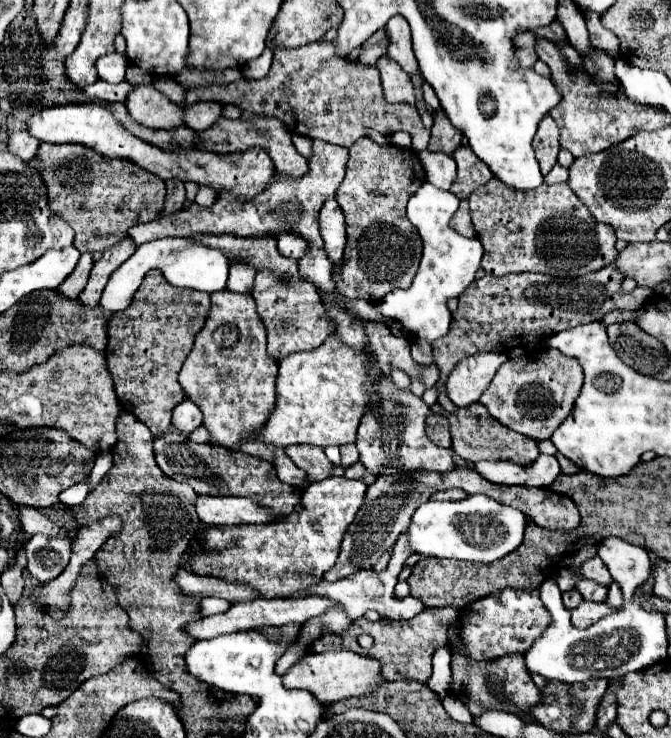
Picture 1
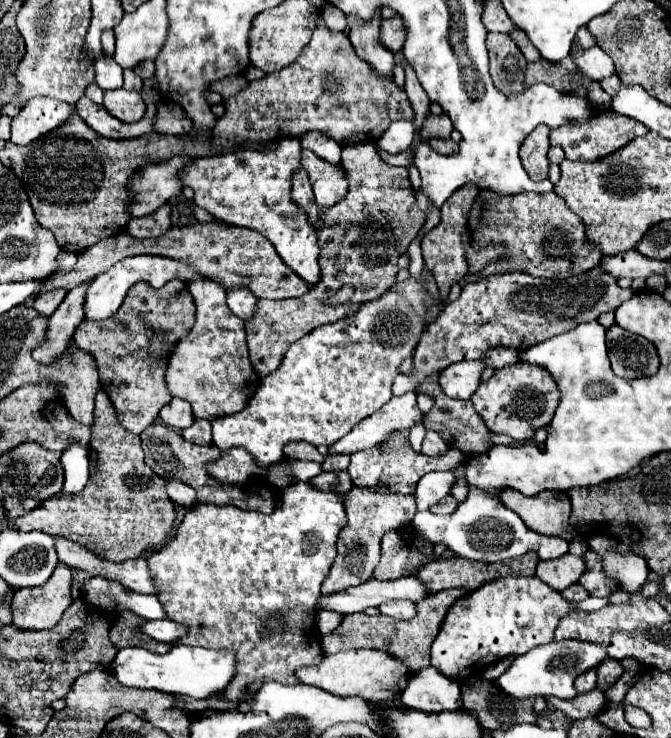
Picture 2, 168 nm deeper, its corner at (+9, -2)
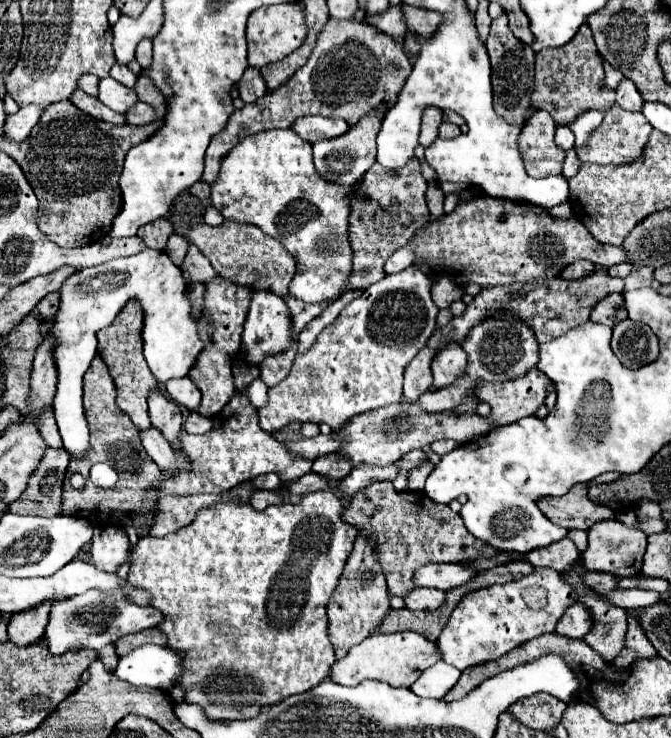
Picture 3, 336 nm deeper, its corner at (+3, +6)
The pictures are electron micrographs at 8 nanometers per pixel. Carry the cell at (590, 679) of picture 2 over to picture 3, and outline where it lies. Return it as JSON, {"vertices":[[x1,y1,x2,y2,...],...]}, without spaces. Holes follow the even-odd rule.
{"vertices":[[577,563,567,575,563,575,563,579,579,591,581,603,589,605,593,611,593,617,597,619,595,627,583,637,583,641,591,649,595,649,605,663,611,663,623,649,623,635,627,631,627,615,625,615,625,609,611,607,595,591,591,591,589,587,583,587,579,579,579,575,583,573,585,573,583,565]]}

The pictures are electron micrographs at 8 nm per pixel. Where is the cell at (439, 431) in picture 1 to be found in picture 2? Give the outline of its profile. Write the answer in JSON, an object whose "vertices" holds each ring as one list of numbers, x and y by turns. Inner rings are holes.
{"vertices":[[427,431,425,441,423,441,423,455,437,457,437,455,443,455,447,449,449,445,441,439,441,435,437,435,435,431]]}

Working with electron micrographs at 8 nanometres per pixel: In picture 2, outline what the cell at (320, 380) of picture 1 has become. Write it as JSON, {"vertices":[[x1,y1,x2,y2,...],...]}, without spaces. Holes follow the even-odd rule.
{"vertices":[[399,271,395,285,385,291,379,299,361,305,361,311,353,319,339,319,337,323,327,323,293,343,279,369,261,379,257,391,249,399,249,405,237,415,227,415,213,421,213,443,219,449,245,447,261,467,277,463,283,453,283,445,289,441,307,441,315,447,333,445,343,435,347,435,361,419,379,411,391,399,391,385,399,373,403,359,411,357,427,323,421,323,413,315,413,307,405,303,405,297,397,291,397,283,409,279,409,271]]}

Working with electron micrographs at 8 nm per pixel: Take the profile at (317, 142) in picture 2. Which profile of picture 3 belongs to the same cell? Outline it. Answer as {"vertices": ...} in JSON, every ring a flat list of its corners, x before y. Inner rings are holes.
{"vertices":[[299,117,293,125,293,131,299,133,301,139,315,143,321,139,335,139,349,131,343,119,329,119,329,117]]}

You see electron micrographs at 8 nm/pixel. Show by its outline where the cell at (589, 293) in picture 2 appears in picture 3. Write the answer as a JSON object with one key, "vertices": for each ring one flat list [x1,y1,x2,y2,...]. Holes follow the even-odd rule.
{"vertices":[[597,267,591,275,575,279,575,281,567,281,561,277,553,277,553,279,533,279,527,283,511,283,511,285,495,285,495,287,483,287,479,295,475,295,475,299,465,307,465,311,461,315,455,315,447,325,439,327,433,337,429,337,427,345,415,355,415,359,407,365,405,369,405,385,403,385,403,397,405,399,417,399,421,393,429,391,433,377,431,377,431,361,437,355,437,351,441,347,447,347,451,343,463,345,463,341,467,339,469,331,483,323,483,319,489,319,495,315,495,311,513,311,513,315,517,315,523,323,527,323,537,341,539,343,547,343,559,335,563,335,565,331,569,331,571,327,577,327,579,323,585,323,593,311,593,307,603,301,607,295,611,293,623,293,623,279,619,277,611,277,609,271,605,267]]}

